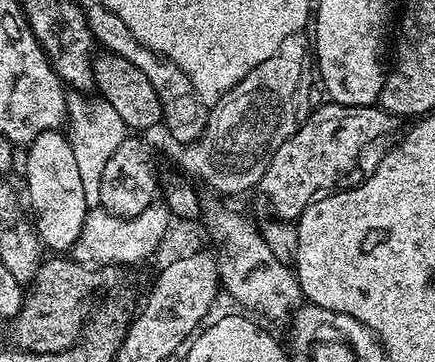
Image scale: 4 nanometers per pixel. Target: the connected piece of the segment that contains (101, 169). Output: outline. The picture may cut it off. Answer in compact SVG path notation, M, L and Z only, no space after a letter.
M74 93L68 94L65 123L65 134L68 142L71 143L74 160L77 161L88 208L99 206L101 173L105 173L105 164L109 162L109 157L117 153L117 149L129 135L129 128L119 119L113 106L103 98L95 97L94 99L86 99L85 96L74 95Z

